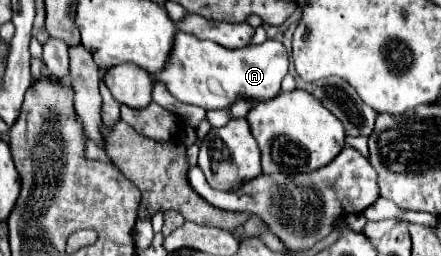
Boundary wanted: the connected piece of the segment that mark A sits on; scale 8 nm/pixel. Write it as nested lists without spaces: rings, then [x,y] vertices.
[[[176,31],[176,43],[164,71],[156,71],[156,75],[150,73],[150,77],[156,83],[164,83],[178,101],[210,111],[228,107],[240,97],[268,101],[280,93],[280,83],[286,73],[288,53],[280,41],[267,39],[260,45],[246,45],[244,49],[226,49],[212,41],[200,41],[196,35]]]

